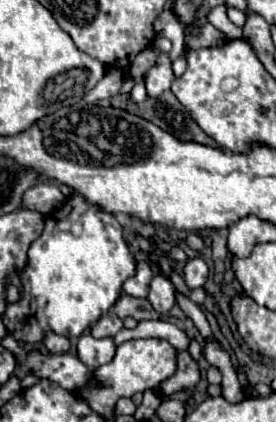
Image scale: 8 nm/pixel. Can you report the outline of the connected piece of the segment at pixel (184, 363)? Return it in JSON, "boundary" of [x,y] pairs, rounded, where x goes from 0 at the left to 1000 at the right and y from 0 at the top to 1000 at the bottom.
{"boundary":[[[670,832],[670,836],[641,841],[641,884],[627,893],[612,893],[598,908],[583,908],[583,931],[598,941],[612,941],[634,927],[699,917],[714,908],[721,908],[721,870],[692,851],[692,841]]]}

